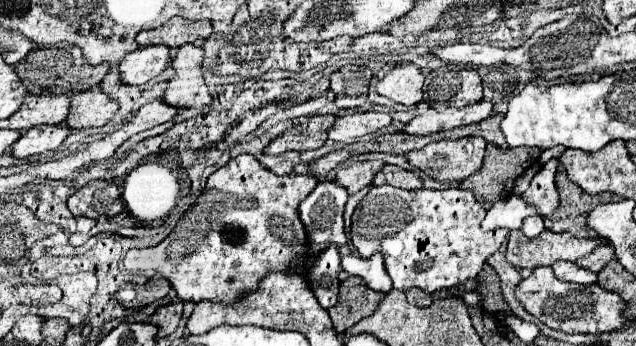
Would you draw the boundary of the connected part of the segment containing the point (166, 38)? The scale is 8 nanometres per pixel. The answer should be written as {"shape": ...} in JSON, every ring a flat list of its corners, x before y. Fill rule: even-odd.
{"shape":[[180,16,170,18,164,26,154,30,142,30,140,36,136,36,140,46,148,44,168,44,172,48,178,48,186,42,204,40,212,34,212,22,210,20,186,20]]}

